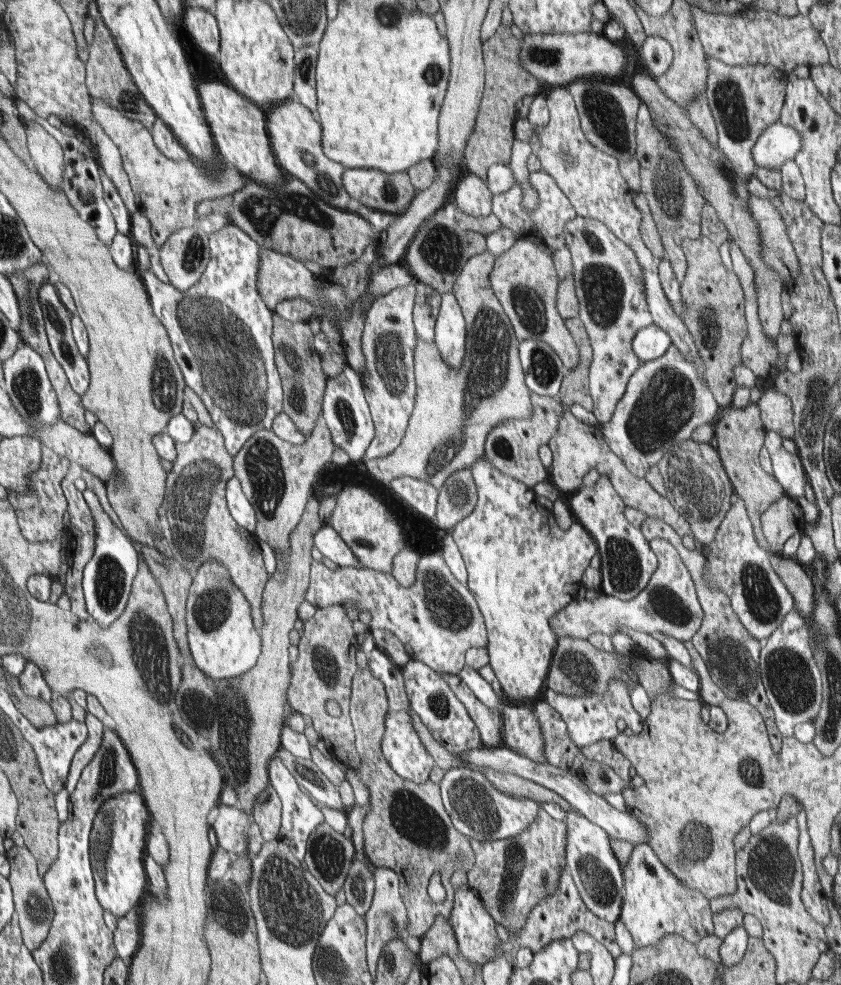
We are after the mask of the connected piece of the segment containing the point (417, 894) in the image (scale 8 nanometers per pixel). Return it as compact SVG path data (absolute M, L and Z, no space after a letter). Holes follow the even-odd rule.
M363 658L360 674L356 674L353 681L353 697L351 702L351 718L355 723L355 729L358 734L356 746L362 758L361 765L354 768L357 775L366 783L369 788L369 802L372 804L372 811L364 817L364 850L365 856L374 867L384 867L392 869L401 877L399 880L399 891L408 913L408 936L421 938L430 930L438 918L438 915L448 917L451 913L455 890L450 885L450 876L456 870L468 872L472 870L475 863L474 849L469 838L466 838L461 832L456 830L447 810L440 800L440 790L430 792L426 786L420 786L412 780L398 776L387 759L384 758L382 751L382 738L386 732L386 718L388 718L388 699L387 689L380 678L374 678L371 670L367 667ZM434 872L440 872L442 884L446 890L446 899L443 902L436 903L428 895L428 881L432 878Z

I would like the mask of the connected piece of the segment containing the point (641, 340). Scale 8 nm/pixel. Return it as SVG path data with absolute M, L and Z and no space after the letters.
M652 324L638 330L633 338L633 351L645 363L660 358L671 344L670 335Z

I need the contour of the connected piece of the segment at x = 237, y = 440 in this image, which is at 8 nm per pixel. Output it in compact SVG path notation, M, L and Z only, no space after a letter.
M232 224L225 226L222 230L210 232L208 237L210 260L200 280L193 284L191 294L182 293L170 282L163 283L150 267L142 277L155 314L167 327L171 344L175 347L176 362L182 367L188 386L205 404L214 426L224 434L224 446L227 446L228 454L233 457L255 432L272 428L274 412L280 414L283 411L284 402L281 378L274 364L274 346L272 346L272 333L276 321L273 320L273 310L264 302L257 285L261 249L250 237L240 227Z

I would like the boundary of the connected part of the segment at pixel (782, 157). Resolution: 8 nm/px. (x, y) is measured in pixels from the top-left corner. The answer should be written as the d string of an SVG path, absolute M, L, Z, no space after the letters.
M779 120L764 127L751 153L755 166L761 168L780 168L803 149L803 138L795 128L782 124Z

